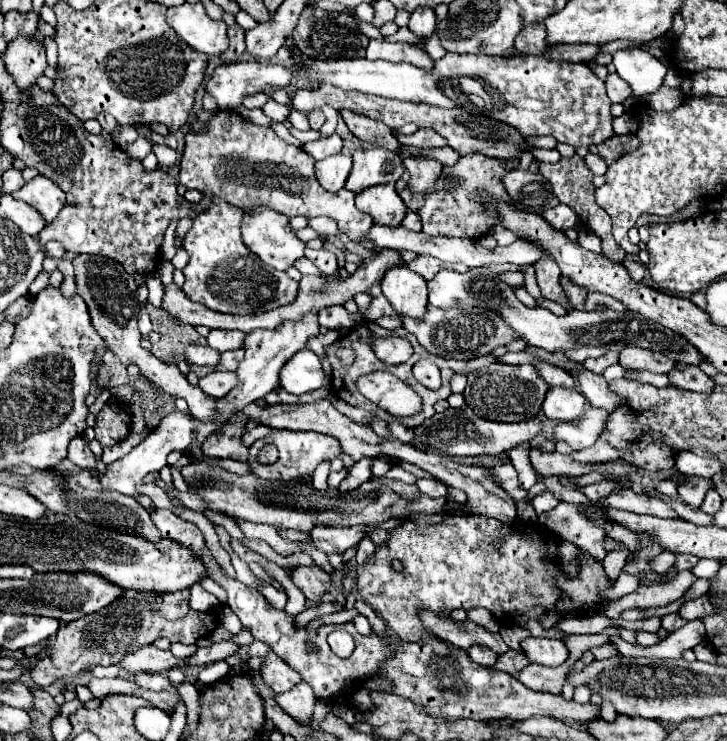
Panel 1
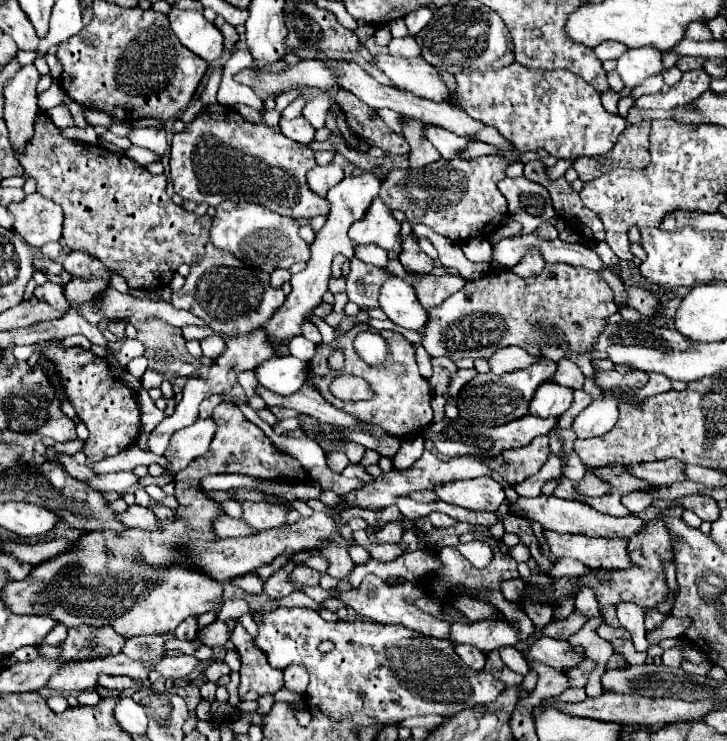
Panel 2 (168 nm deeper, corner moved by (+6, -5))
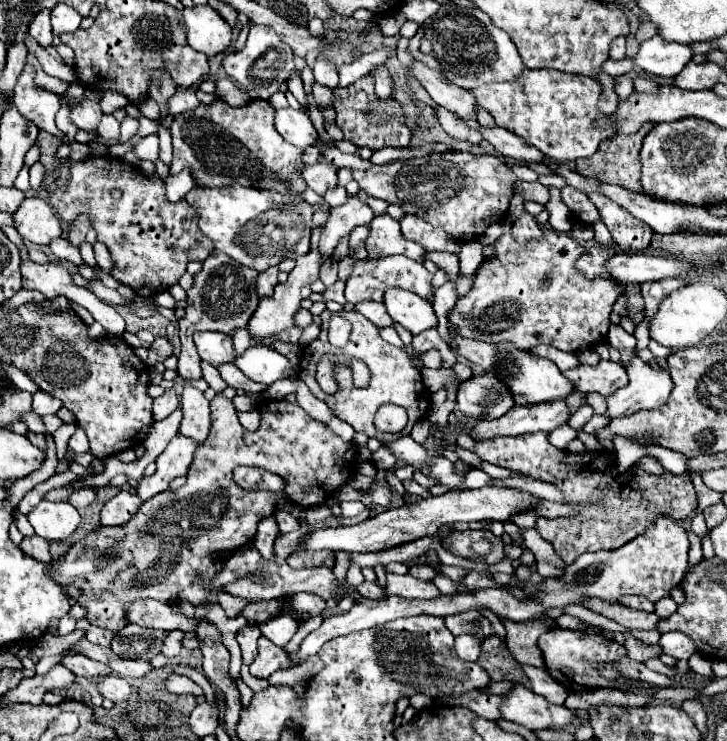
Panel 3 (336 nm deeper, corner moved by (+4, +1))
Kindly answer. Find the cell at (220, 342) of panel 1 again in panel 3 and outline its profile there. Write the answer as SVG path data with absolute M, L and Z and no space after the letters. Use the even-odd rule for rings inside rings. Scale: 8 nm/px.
M194 333L194 343L202 361L218 367L222 363L232 363L236 359L232 337L222 333Z

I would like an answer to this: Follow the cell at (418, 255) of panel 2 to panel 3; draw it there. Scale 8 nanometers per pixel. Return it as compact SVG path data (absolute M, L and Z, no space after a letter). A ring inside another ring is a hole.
M404 215L400 219L400 227L404 237L420 243L426 249L426 253L432 253L432 251L458 253L460 251L460 243L456 239L450 239L446 231L442 231L440 227L432 227L430 223L426 223L416 215Z

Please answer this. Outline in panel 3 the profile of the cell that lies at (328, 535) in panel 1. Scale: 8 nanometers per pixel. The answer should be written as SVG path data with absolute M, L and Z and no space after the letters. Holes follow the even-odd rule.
M360 501L343 502L340 504L343 517L356 517L364 511L364 503Z

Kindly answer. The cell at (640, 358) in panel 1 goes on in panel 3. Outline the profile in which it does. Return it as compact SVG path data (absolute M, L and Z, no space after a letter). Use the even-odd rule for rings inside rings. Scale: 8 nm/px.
M600 361L594 367L578 365L574 369L564 371L566 379L574 383L574 391L580 393L600 393L602 397L612 395L616 389L624 387L628 383L626 369L622 365L616 365L612 361Z

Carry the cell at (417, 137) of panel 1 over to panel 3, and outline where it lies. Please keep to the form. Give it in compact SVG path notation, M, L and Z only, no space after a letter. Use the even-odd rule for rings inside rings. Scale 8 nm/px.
M366 75L362 79L358 79L354 85L348 85L348 87L336 87L332 89L334 93L334 111L336 111L336 123L338 127L344 131L344 139L358 145L358 147L370 147L374 151L378 149L384 149L384 147L398 147L398 149L406 149L410 145L410 139L412 139L412 131L406 127L406 121L404 121L404 115L402 111L392 115L386 123L384 123L384 117L382 117L382 107L392 107L396 105L396 109L402 109L398 107L398 103L394 103L394 99L378 99L376 91L374 91L374 77L372 75ZM358 107L376 107L374 111L376 113L368 113L368 111L362 111Z

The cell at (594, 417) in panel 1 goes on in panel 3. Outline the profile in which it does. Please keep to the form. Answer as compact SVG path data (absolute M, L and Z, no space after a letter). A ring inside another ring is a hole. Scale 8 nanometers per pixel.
M632 357L626 365L628 371L628 385L618 389L614 395L610 395L606 415L610 419L614 417L626 417L630 413L636 413L640 409L654 409L666 403L670 391L672 391L672 379L666 369L652 367L644 363L640 357Z

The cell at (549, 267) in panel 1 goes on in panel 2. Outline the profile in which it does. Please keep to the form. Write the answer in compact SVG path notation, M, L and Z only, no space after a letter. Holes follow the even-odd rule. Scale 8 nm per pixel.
M532 251L532 253L528 253L512 271L514 271L516 275L520 275L520 277L534 277L536 273L542 273L544 265L546 265L546 263L542 261L540 253Z

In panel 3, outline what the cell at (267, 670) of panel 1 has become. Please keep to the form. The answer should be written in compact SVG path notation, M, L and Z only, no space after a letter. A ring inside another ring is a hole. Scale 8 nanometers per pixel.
M260 637L258 641L258 655L250 665L250 673L254 677L262 677L268 679L274 671L278 669L290 669L292 661L288 657L288 653L280 647L276 647L274 643L270 643L266 637Z

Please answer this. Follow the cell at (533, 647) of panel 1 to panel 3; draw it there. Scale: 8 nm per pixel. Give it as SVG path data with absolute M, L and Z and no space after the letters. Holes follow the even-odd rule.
M550 629L538 637L538 647L544 657L546 671L564 687L568 687L568 693L582 693L582 691L594 691L594 689L620 689L626 693L638 693L638 695L654 695L658 689L656 685L650 685L640 679L628 679L618 669L616 663L624 659L626 649L624 645L606 639L598 633L586 633L586 631L570 631L570 629Z

